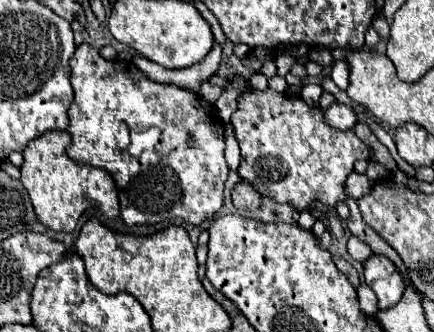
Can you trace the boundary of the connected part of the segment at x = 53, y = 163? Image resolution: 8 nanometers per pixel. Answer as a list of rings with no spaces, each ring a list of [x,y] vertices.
[[[46,131],[44,135],[28,143],[28,147],[22,151],[24,163],[20,167],[22,171],[20,181],[30,195],[30,201],[34,205],[40,223],[52,231],[72,233],[76,229],[80,215],[86,209],[98,209],[108,219],[116,219],[120,215],[120,205],[114,179],[104,169],[74,163],[66,153],[68,147],[70,147],[70,135],[66,131],[50,131],[50,133]]]

